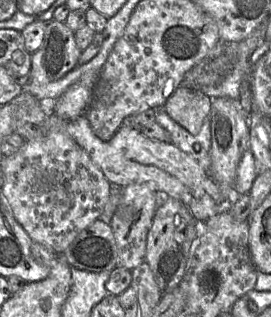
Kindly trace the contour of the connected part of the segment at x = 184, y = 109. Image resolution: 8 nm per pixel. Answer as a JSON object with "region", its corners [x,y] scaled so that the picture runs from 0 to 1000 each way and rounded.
{"region":[[[661,274],[620,309],[601,344],[631,375],[708,426],[731,423],[779,353],[779,309],[738,284]]]}

